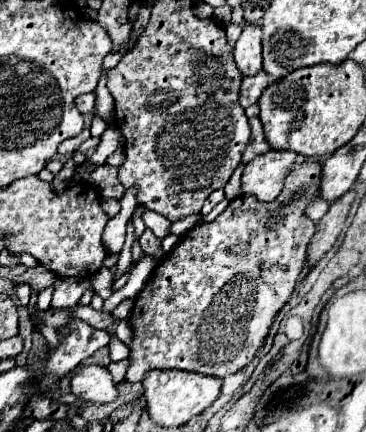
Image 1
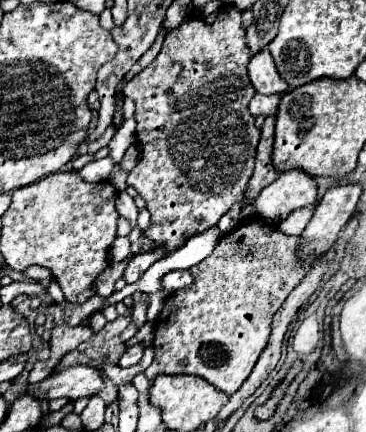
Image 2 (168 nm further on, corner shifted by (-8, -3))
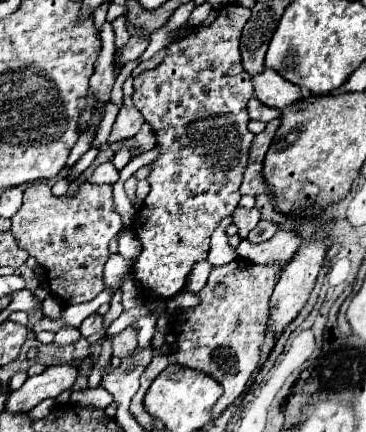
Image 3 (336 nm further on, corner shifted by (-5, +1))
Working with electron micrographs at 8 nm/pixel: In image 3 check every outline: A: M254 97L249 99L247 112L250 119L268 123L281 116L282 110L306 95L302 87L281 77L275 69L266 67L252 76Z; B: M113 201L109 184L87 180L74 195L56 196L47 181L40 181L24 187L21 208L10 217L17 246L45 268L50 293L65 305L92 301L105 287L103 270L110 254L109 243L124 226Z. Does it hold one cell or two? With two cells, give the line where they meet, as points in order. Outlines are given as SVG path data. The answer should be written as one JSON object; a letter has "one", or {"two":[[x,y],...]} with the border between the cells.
{"A":{"two":[[254,95],[262,103],[281,110]]},"B":"one"}

